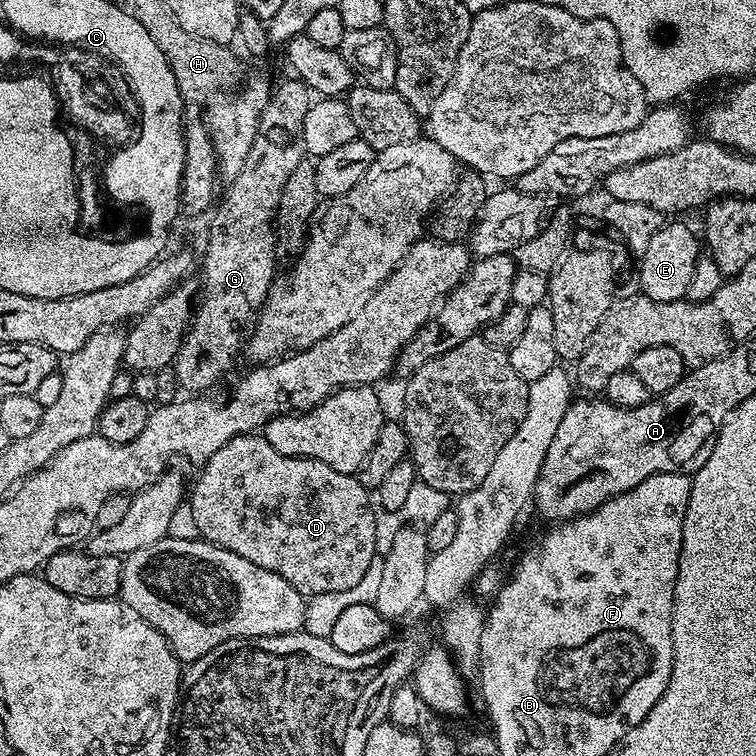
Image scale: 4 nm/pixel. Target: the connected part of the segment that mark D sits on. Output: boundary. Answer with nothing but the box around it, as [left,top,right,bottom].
[190,434,377,598]

